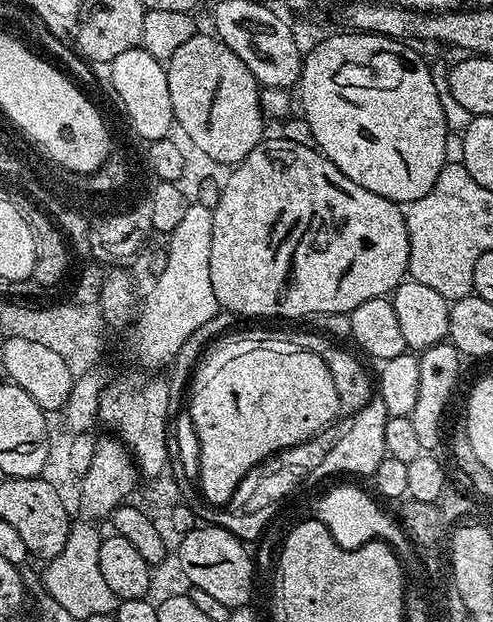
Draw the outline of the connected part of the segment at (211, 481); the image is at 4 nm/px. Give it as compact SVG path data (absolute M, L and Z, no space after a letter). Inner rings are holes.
M234 337L230 346L226 347L226 351L218 351L218 355L213 354L213 358L210 359L210 363L206 363L206 367L196 367L192 375L193 379L194 384L190 387L188 412L199 439L199 473L196 483L200 488L201 498L206 503L207 501L214 503L210 505L218 509L225 508L229 504L230 498L234 496L240 485L240 481L254 466L268 458L269 455L274 455L286 447L295 447L297 443L305 443L307 439L314 438L318 432L331 426L337 420L334 418L340 415L338 394L336 393L336 384L332 381L332 373L328 373L328 365L323 361L321 355L310 351L287 349L285 346L257 346L249 337L242 337L242 339Z

